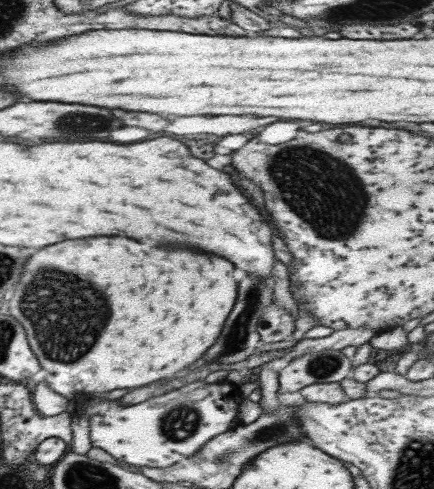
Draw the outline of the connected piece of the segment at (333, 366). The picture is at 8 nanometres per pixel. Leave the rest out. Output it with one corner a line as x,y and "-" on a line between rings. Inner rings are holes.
323,349
292,359
278,372
278,391
293,393
312,383
333,383
350,376
349,358
339,350

